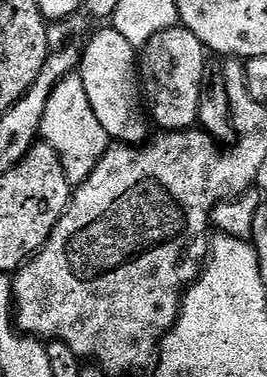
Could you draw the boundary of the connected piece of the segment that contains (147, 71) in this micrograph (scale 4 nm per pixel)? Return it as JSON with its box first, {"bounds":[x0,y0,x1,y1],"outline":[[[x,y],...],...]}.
{"bounds":[138,24,209,132],"outline":[[[173,24],[169,30],[161,28],[147,40],[138,58],[138,69],[142,97],[151,121],[155,125],[157,122],[164,132],[193,129],[200,117],[200,93],[206,77],[204,65],[209,58],[202,40],[179,24]]]}

